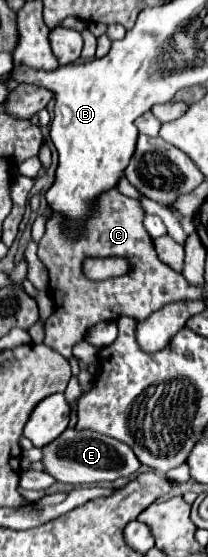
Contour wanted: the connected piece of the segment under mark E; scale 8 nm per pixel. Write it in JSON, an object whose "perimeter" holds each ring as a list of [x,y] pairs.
{"perimeter":[[[68,427],[68,431],[60,435],[60,439],[50,443],[42,451],[44,451],[46,471],[60,483],[94,485],[102,481],[128,477],[140,469],[140,461],[136,459],[132,447],[128,447],[126,443],[108,435],[92,433],[92,431],[76,431],[74,427]]]}

